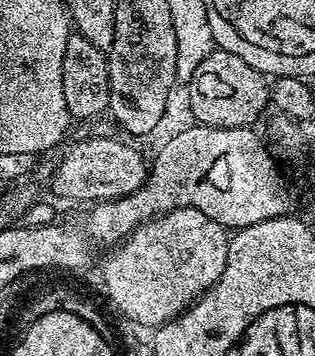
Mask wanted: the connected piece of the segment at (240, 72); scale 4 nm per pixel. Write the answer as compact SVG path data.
M214 49L214 51L201 62L196 74L188 83L189 106L198 125L209 128L246 128L256 125L261 114L271 104L271 84L264 72L249 66L243 58L231 54L230 51Z

